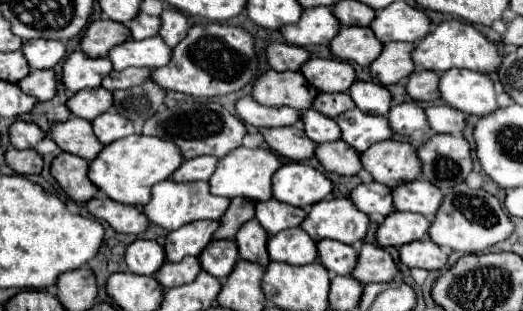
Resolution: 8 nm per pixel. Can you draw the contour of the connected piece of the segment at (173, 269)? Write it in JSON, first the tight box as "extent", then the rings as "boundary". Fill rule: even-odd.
{"extent":[156,258,202,288],"boundary":[[[184,258],[178,264],[164,262],[164,266],[158,270],[156,278],[158,278],[158,282],[162,282],[164,288],[174,288],[174,286],[192,282],[200,274],[200,270],[202,270],[202,266],[200,266],[198,258]]]}

